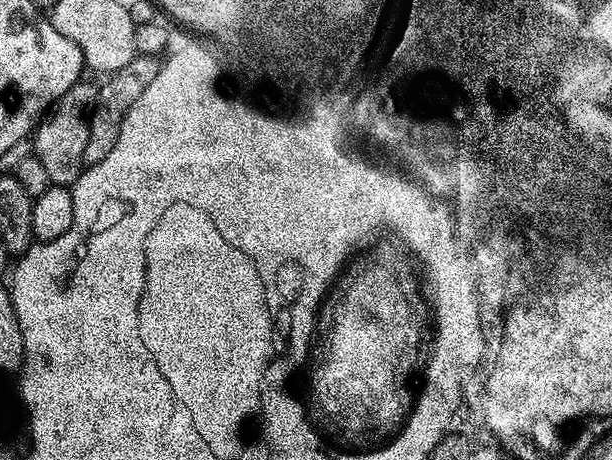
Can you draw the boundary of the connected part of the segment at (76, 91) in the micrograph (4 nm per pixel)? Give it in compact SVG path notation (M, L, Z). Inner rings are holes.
M80 80L65 92L33 131L33 154L45 164L49 180L56 186L70 187L84 173L85 144L89 144L89 111L99 95L96 83Z

